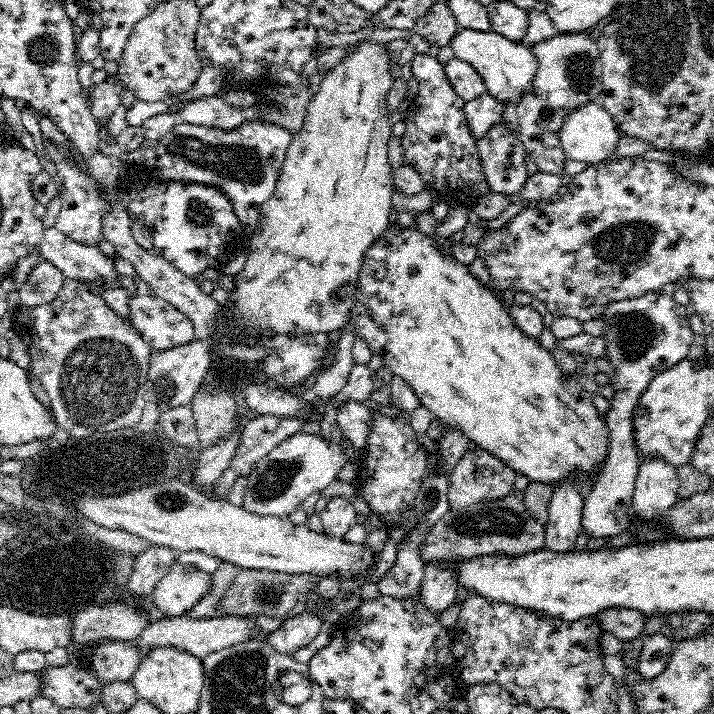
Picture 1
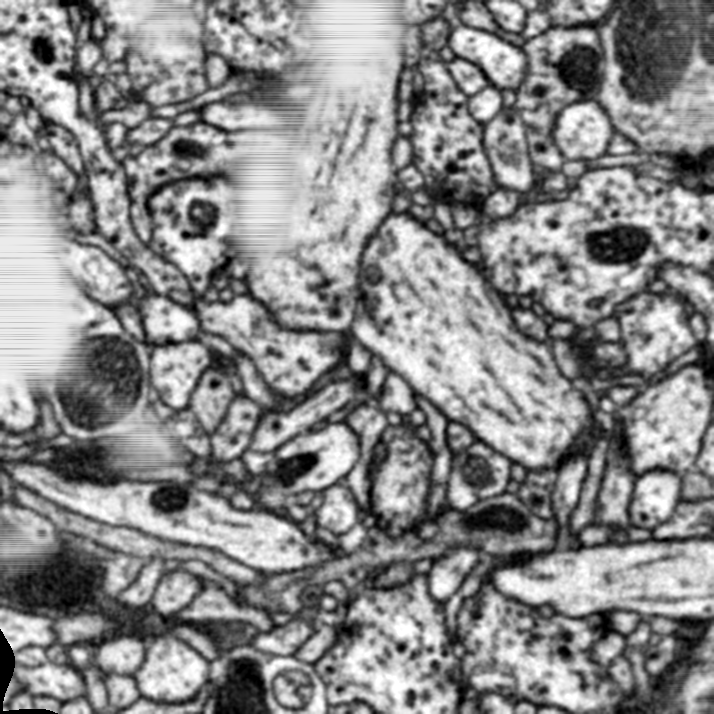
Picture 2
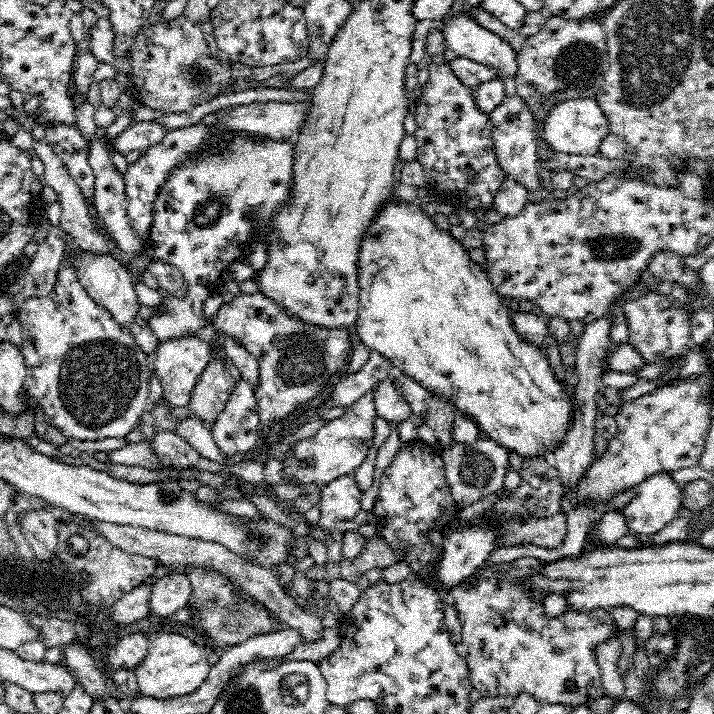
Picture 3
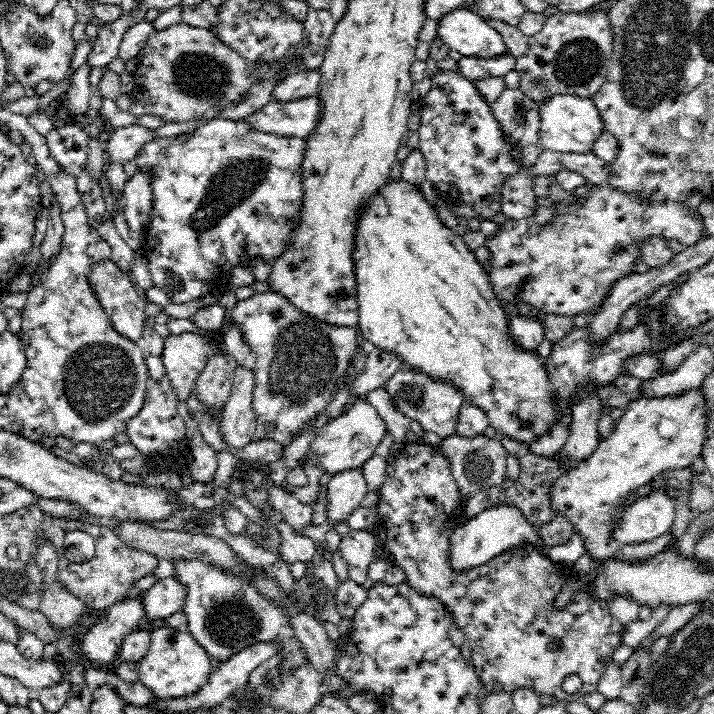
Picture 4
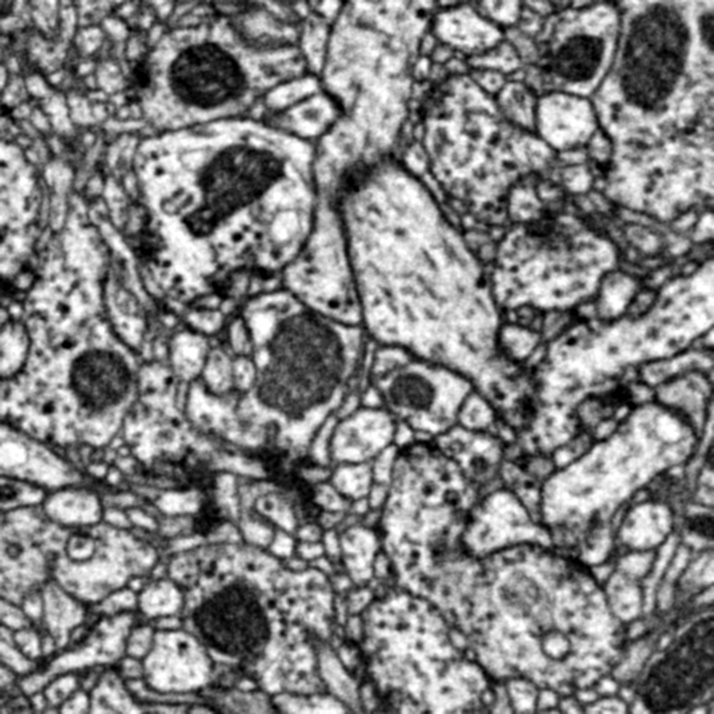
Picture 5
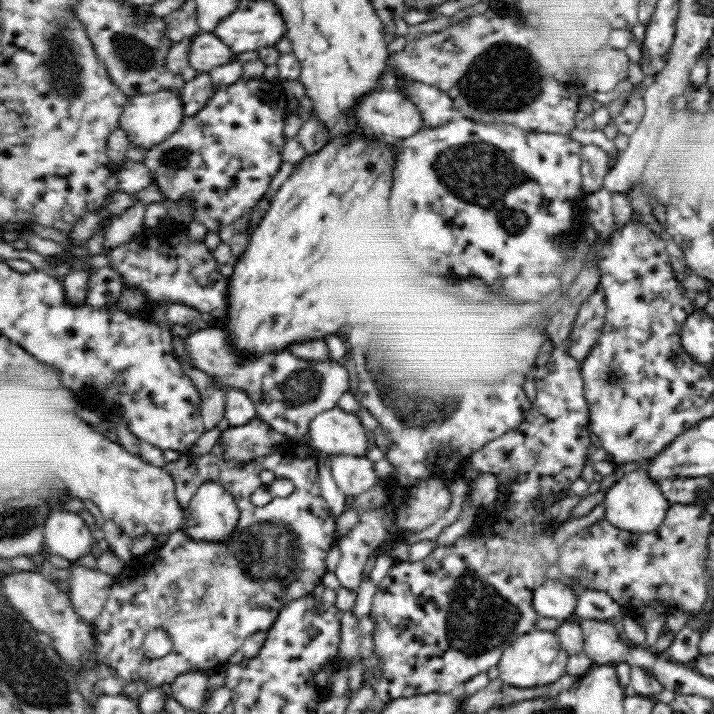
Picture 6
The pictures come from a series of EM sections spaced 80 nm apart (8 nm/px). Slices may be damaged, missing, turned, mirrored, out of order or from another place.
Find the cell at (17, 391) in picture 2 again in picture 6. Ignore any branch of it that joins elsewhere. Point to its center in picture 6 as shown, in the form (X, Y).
(700, 334)

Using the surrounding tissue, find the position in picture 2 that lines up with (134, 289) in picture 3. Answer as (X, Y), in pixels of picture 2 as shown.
(134, 289)

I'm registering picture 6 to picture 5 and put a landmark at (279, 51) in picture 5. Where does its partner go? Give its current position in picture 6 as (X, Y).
(434, 51)

